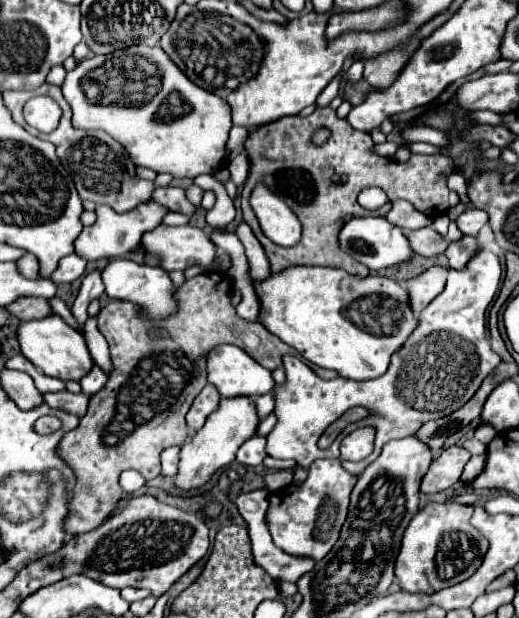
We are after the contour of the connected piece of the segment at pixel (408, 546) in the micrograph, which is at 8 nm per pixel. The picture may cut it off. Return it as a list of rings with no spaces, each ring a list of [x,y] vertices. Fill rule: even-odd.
[[[428,503],[422,507],[402,537],[402,547],[396,557],[396,577],[408,593],[434,593],[452,587],[476,573],[486,555],[488,541],[470,523],[472,505]]]

